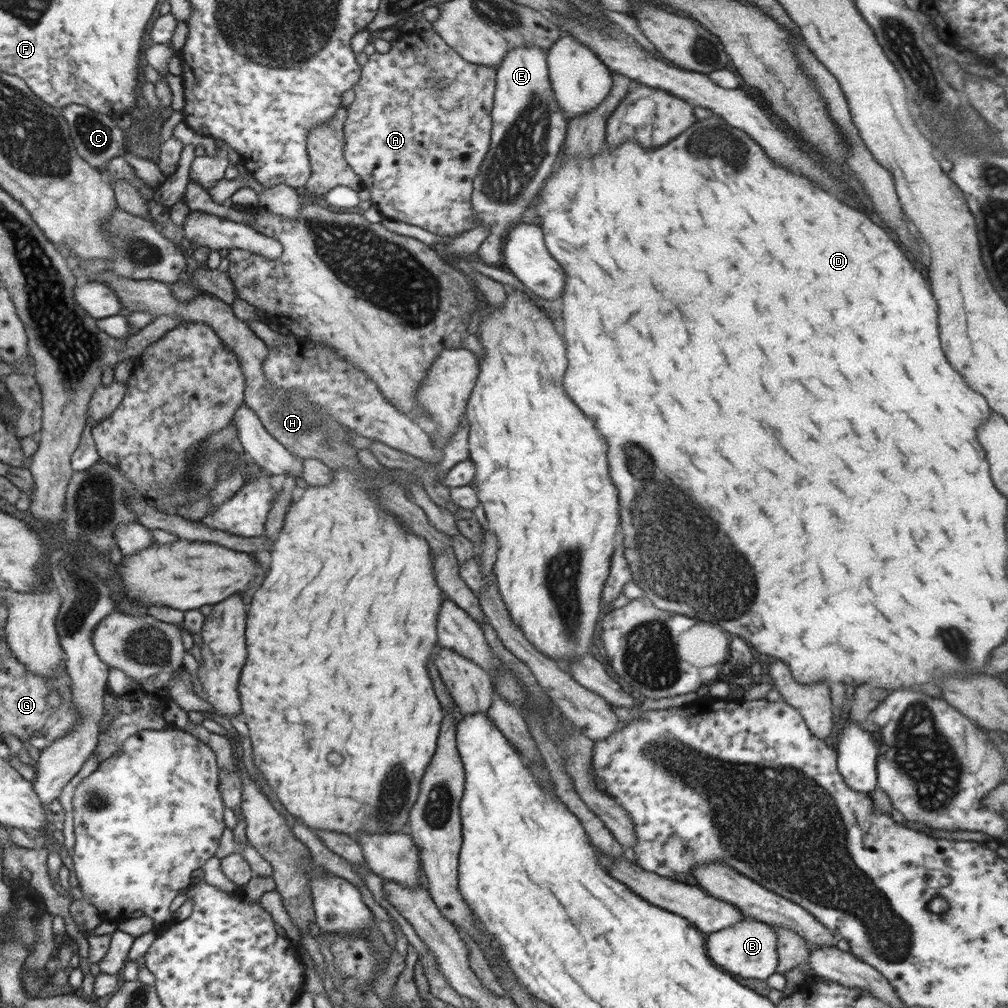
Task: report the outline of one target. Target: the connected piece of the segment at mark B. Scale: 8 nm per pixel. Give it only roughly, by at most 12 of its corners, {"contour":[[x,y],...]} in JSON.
{"contour":[[755,919],[707,933],[708,956],[730,973],[766,981],[778,939]]}

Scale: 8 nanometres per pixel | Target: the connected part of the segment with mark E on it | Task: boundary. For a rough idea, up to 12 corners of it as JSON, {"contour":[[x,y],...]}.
{"contour":[[547,52],[497,68],[473,180],[479,260],[499,267],[566,143]]}

